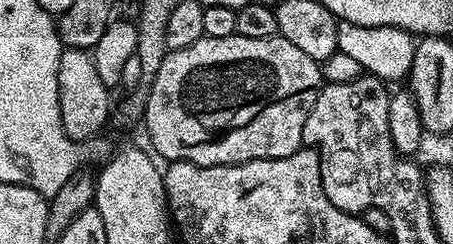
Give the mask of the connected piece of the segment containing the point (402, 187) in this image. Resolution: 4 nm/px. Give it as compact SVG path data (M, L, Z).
M363 73L357 79L352 81L344 81L343 83L326 83L322 90L318 93L318 100L312 109L312 113L308 117L308 121L304 125L303 144L314 150L318 154L321 167L321 183L324 185L325 196L332 201L332 205L336 205L342 211L350 214L361 215L369 208L378 208L386 211L389 219L393 219L394 215L402 215L402 219L410 219L410 227L431 227L434 224L434 214L430 209L430 198L427 195L425 172L423 168L419 168L413 158L401 156L395 149L394 142L391 137L391 130L388 124L388 105L390 104L391 92L386 91L387 84L379 78L375 78L369 73Z

